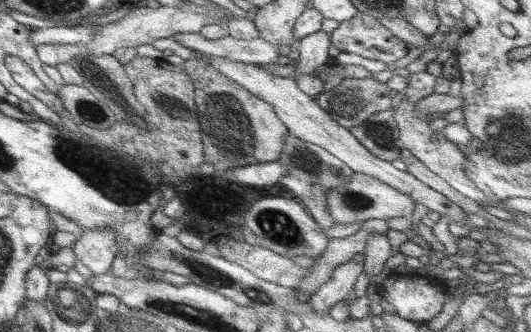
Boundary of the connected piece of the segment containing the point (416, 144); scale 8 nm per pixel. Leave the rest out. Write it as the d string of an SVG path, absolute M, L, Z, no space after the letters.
M420 71L420 73L414 73L408 77L408 87L404 89L404 99L400 101L398 109L394 109L394 123L396 123L396 129L398 129L398 135L400 135L400 149L406 149L416 161L420 161L430 173L442 177L452 189L456 189L458 193L462 193L464 197L468 199L474 199L474 201L486 201L486 195L478 189L474 189L474 185L470 183L470 179L466 175L462 175L462 157L466 157L464 153L460 153L456 149L454 143L442 139L442 141L432 141L432 131L428 129L428 125L418 117L418 113L414 111L414 105L416 101L422 101L424 97L432 95L432 87L434 87L434 77Z

